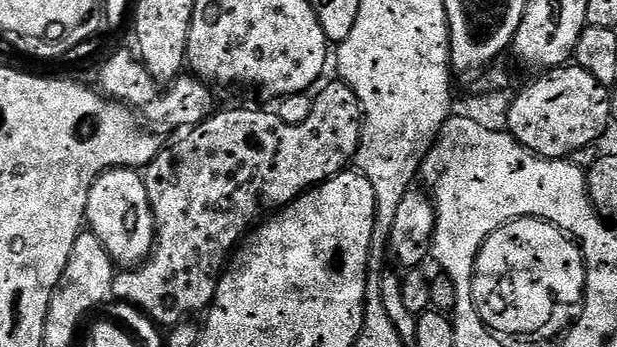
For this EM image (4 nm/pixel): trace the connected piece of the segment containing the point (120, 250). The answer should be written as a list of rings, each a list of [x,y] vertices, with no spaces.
[[[119,168],[105,170],[92,184],[92,192],[88,192],[88,208],[86,209],[88,230],[98,237],[101,249],[122,268],[137,268],[149,258],[154,251],[154,213],[148,200],[146,179],[137,169]]]

